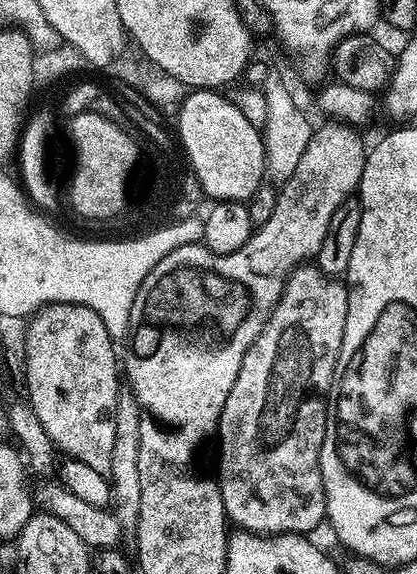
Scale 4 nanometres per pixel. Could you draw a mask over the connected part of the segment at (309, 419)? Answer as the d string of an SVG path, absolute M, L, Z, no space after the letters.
M300 264L291 273L286 275L283 283L283 288L279 296L278 302L269 311L265 321L262 323L263 331L260 332L256 338L248 345L245 356L241 360L241 372L237 372L237 380L233 380L233 388L229 391L229 400L225 400L225 408L219 417L219 428L217 431L217 439L219 438L219 474L217 473L217 481L219 484L219 491L221 492L221 500L229 500L231 508L235 508L239 504L239 514L243 514L243 518L238 518L234 523L240 531L250 532L253 534L302 534L304 536L310 535L310 530L315 530L319 525L324 525L327 517L327 505L325 504L325 492L323 491L323 481L321 480L321 472L319 471L319 453L321 452L321 444L325 440L325 428L327 427L327 399L329 397L329 358L327 362L327 342L334 343L336 340L343 337L343 329L345 328L345 316L347 315L347 287L338 277L325 274L315 264Z

